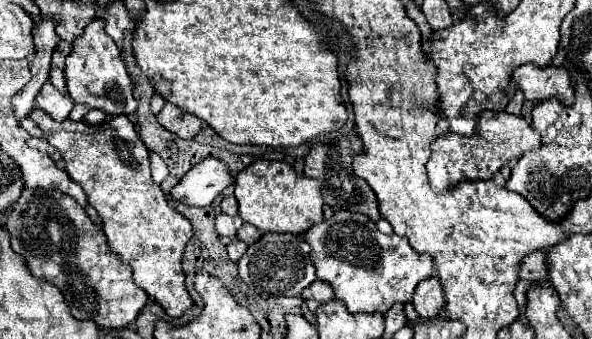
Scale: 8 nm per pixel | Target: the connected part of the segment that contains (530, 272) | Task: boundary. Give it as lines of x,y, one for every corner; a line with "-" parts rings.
533,252
525,256
525,262
521,264
521,280
529,280
529,282
549,280
549,266
545,252

